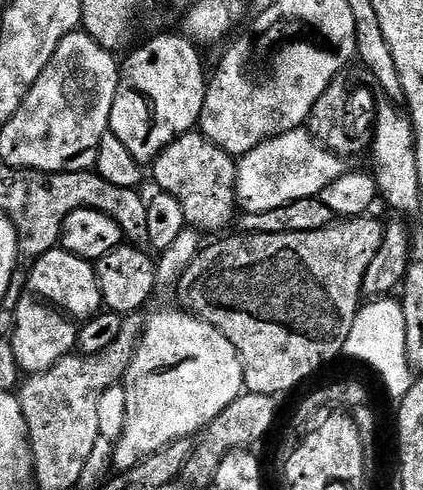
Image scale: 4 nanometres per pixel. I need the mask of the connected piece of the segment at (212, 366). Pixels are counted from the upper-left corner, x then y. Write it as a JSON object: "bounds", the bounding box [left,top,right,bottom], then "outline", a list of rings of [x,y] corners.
{"bounds":[112,307,245,470],"outline":[[[178,307],[152,314],[124,378],[128,411],[124,431],[112,445],[116,470],[136,467],[172,443],[201,434],[220,411],[242,396],[245,383],[236,347],[216,327]]]}

